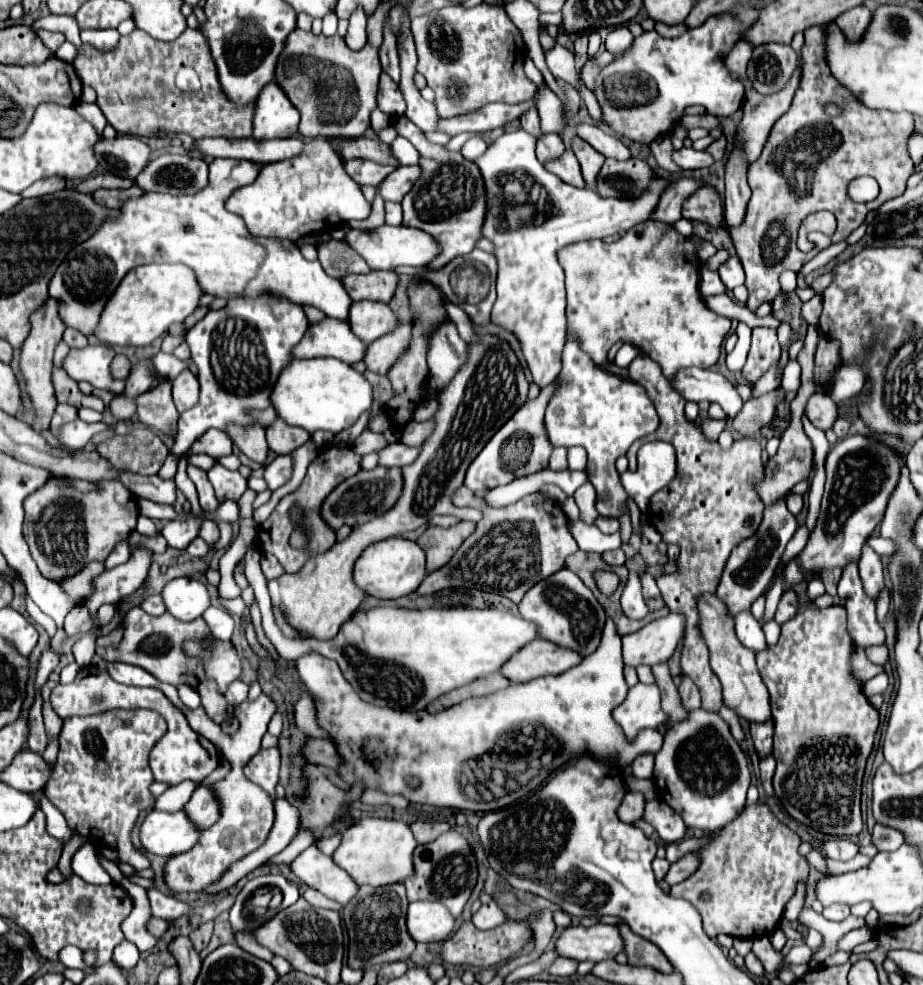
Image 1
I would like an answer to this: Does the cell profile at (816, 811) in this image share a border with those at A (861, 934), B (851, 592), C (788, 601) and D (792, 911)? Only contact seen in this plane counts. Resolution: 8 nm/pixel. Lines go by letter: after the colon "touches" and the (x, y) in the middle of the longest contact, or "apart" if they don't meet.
A: apart
B: touches (847, 625)
C: touches (798, 608)
D: apart

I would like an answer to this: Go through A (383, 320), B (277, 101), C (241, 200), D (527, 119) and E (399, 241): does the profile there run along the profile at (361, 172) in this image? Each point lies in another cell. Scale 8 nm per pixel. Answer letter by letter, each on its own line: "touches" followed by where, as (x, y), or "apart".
A: apart
B: apart
C: touches (349, 175)
D: apart
E: apart

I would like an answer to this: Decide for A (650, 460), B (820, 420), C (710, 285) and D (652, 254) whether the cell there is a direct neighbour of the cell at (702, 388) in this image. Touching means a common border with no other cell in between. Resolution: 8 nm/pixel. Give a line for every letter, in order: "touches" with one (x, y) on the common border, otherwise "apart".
A: apart
B: apart
C: apart
D: touches (691, 367)

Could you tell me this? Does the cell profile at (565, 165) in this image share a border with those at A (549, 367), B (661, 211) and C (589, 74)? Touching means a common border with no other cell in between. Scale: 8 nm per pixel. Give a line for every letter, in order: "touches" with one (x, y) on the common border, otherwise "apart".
A: touches (562, 179)
B: apart
C: apart

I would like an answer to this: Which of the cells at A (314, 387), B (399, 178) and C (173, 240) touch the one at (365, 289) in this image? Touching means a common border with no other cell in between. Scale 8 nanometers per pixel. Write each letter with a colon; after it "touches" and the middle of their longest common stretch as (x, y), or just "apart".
A: apart
B: apart
C: touches (347, 290)

